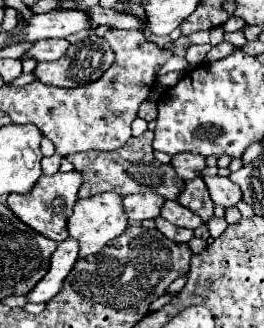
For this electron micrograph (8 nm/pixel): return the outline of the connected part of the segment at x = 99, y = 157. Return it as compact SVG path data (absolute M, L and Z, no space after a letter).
M146 131L140 137L130 137L126 141L126 145L116 149L116 151L108 151L108 153L104 153L104 151L84 151L84 153L68 155L66 159L74 165L76 171L82 173L82 179L84 179L84 185L80 187L78 197L88 199L88 197L94 197L94 195L106 193L106 191L112 191L112 193L118 193L118 195L124 197L124 195L130 195L130 193L152 191L152 193L162 195L164 199L178 201L180 193L184 191L184 181L178 179L172 165L164 165L164 163L154 159L152 137L154 137L154 133Z

